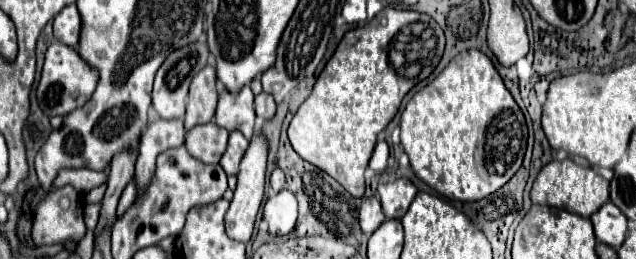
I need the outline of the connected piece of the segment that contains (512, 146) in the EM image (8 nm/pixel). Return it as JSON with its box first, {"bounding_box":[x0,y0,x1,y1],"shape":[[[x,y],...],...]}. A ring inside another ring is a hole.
{"bounding_box":[400,49,528,201],"shape":[[[470,49],[466,53],[456,55],[430,85],[418,91],[408,101],[400,119],[400,127],[402,127],[402,147],[410,157],[410,165],[414,173],[440,196],[452,201],[478,201],[498,191],[522,167],[526,141],[528,141],[528,127],[518,103],[506,89],[492,61],[478,49]],[[492,119],[502,119],[502,137],[486,135],[486,129],[492,123]],[[484,139],[486,139],[486,147],[492,147],[492,161],[488,161],[488,167],[492,165],[492,171],[488,169],[488,173],[484,173],[474,159],[476,145],[478,141]]]}

